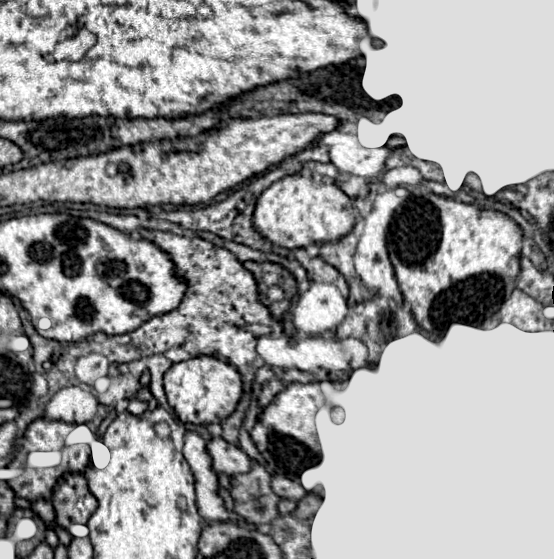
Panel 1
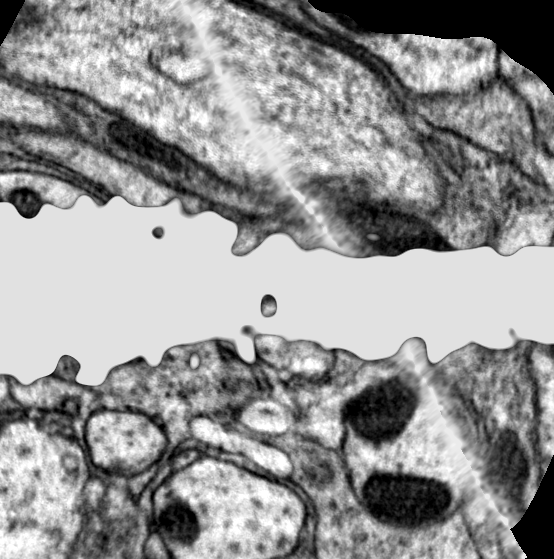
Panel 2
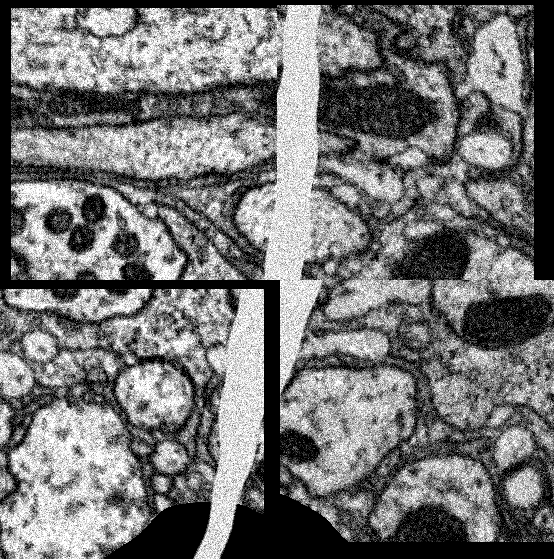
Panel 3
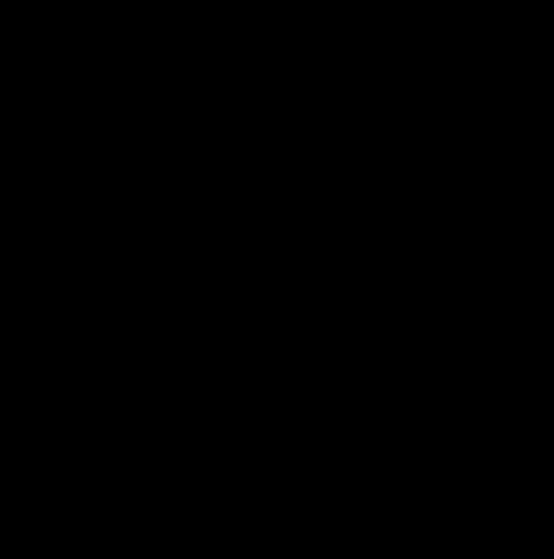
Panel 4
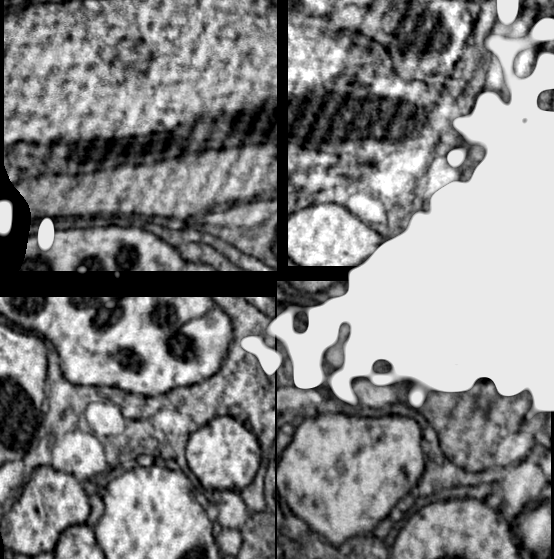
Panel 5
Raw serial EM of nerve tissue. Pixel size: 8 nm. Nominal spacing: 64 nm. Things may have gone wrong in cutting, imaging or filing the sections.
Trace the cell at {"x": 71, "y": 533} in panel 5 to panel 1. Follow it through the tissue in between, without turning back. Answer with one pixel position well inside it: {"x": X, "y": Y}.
{"x": 73, "y": 501}

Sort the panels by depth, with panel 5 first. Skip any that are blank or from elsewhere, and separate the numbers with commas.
5, 3, 2, 1

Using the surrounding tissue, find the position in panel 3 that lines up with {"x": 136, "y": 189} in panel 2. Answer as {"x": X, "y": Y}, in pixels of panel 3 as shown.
{"x": 98, "y": 149}

